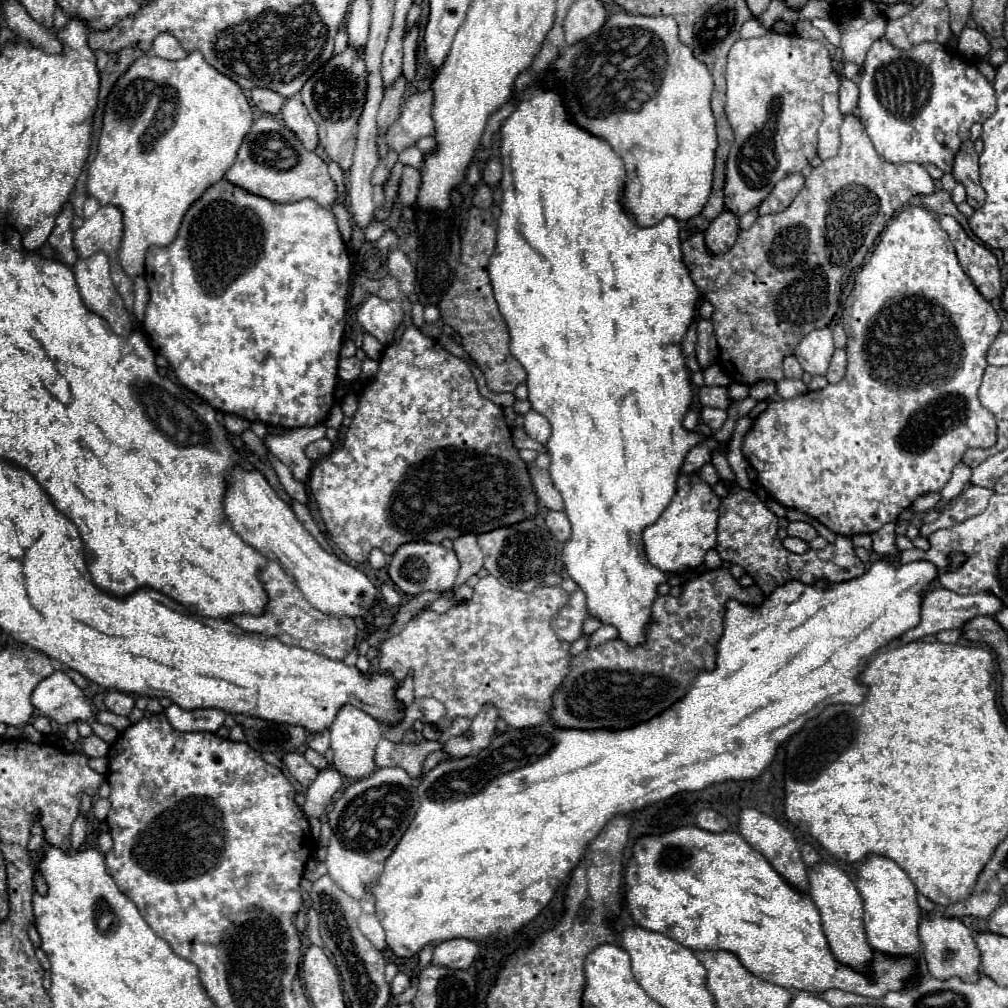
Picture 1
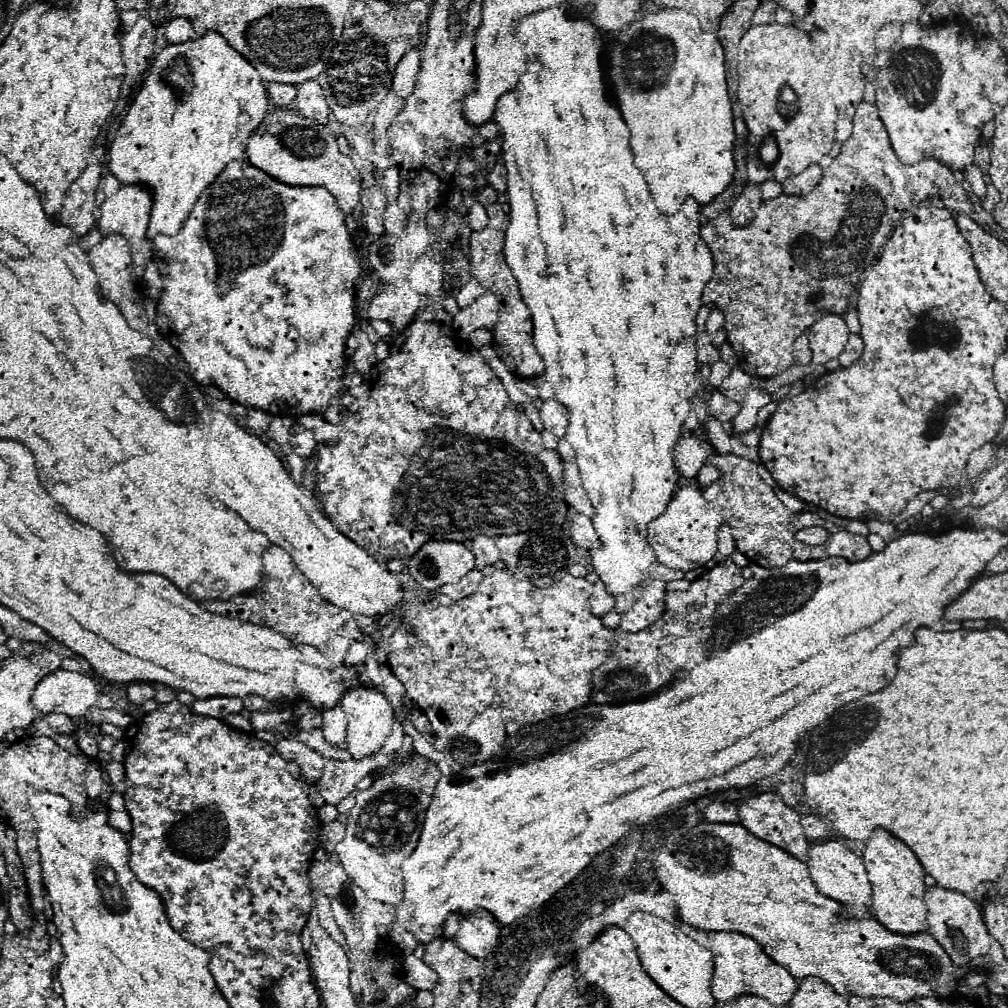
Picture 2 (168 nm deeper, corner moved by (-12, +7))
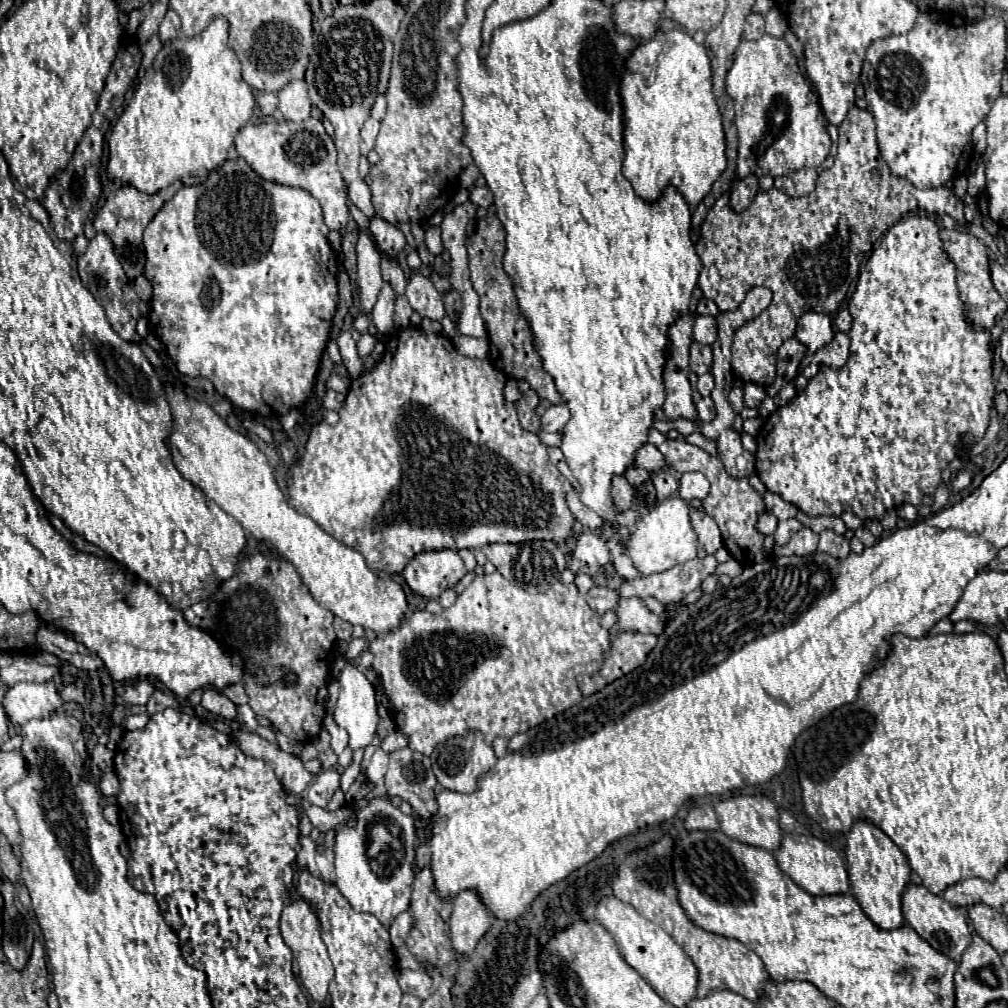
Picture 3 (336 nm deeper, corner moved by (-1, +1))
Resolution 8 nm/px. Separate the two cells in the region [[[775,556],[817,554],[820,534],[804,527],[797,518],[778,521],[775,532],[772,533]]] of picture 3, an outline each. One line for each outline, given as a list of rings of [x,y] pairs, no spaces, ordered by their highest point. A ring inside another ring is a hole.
[[[797,518],[778,521],[777,528],[775,529],[775,532],[772,533],[775,546],[787,545],[791,537],[803,527],[804,526],[797,521]]]
[[[803,527],[791,537],[787,545],[775,546],[772,553],[775,556],[817,554],[816,549],[818,548],[819,541],[819,533],[812,531],[810,527]]]

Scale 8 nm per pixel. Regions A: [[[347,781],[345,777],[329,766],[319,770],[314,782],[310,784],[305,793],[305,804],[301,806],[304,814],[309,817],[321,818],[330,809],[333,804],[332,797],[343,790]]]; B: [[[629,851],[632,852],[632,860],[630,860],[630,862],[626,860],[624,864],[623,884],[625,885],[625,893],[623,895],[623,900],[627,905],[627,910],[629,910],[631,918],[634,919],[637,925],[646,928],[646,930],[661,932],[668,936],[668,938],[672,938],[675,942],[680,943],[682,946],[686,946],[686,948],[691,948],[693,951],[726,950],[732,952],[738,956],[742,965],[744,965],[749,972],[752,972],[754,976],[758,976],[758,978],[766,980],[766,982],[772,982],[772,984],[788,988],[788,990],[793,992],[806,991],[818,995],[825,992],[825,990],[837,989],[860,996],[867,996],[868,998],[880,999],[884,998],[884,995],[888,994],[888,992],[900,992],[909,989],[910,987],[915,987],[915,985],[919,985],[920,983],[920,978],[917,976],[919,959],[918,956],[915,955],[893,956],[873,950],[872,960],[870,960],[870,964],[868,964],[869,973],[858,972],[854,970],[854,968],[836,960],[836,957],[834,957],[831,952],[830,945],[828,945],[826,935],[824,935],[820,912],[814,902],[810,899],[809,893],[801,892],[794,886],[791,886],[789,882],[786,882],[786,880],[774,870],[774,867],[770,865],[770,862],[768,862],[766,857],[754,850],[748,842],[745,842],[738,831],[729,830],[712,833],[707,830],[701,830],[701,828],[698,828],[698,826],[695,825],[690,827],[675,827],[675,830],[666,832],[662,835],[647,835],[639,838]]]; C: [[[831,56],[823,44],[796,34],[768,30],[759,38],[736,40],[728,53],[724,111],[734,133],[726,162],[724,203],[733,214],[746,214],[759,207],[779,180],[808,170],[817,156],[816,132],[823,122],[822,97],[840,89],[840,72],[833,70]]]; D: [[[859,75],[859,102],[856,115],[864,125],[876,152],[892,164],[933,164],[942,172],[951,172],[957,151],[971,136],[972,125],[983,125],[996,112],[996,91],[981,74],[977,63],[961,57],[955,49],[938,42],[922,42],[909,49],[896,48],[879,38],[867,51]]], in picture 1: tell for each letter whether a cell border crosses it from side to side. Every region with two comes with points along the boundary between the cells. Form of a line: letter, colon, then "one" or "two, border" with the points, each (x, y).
A: one
B: one
C: one
D: one

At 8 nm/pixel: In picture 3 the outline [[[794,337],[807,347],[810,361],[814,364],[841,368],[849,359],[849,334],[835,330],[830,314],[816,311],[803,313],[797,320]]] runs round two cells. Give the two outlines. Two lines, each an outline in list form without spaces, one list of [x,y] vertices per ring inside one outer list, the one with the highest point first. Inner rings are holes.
[[[807,311],[797,320],[794,337],[797,337],[807,347],[808,355],[811,356],[822,346],[831,342],[834,332],[832,315]]]
[[[835,330],[830,343],[822,346],[815,354],[810,356],[812,363],[827,365],[831,368],[844,367],[849,359],[850,337],[848,333]]]

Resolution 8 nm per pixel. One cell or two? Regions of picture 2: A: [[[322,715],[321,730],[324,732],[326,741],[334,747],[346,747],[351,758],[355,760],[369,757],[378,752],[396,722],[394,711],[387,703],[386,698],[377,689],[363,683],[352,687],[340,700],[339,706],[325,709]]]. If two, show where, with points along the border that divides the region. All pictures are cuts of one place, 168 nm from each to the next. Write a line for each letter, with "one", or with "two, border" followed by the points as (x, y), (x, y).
A: two, border (340, 706), (348, 723), (346, 746)

